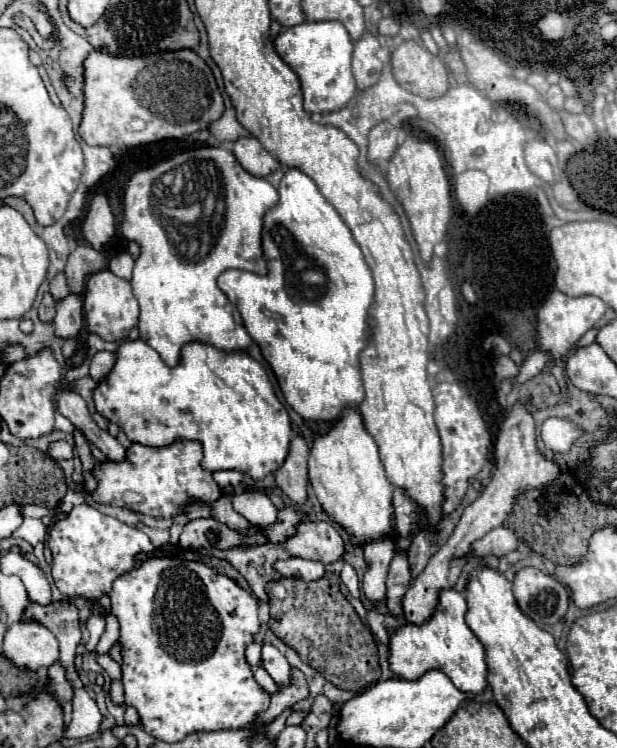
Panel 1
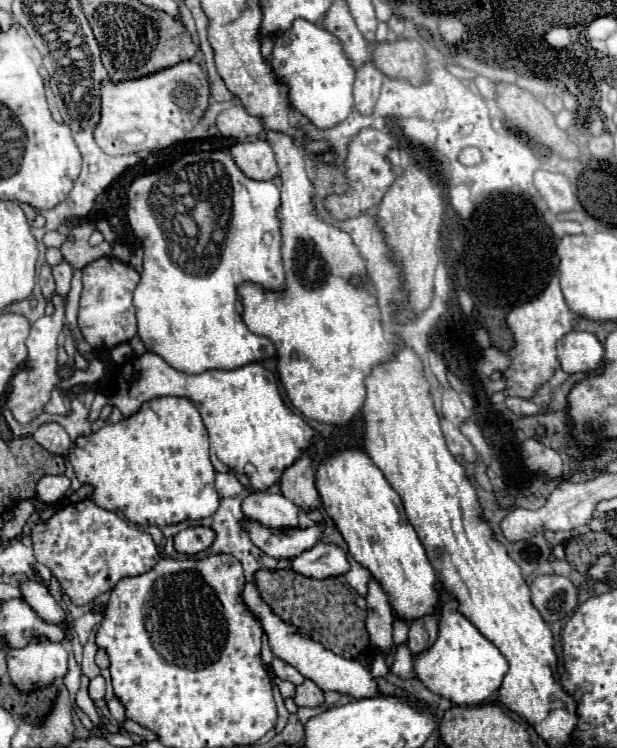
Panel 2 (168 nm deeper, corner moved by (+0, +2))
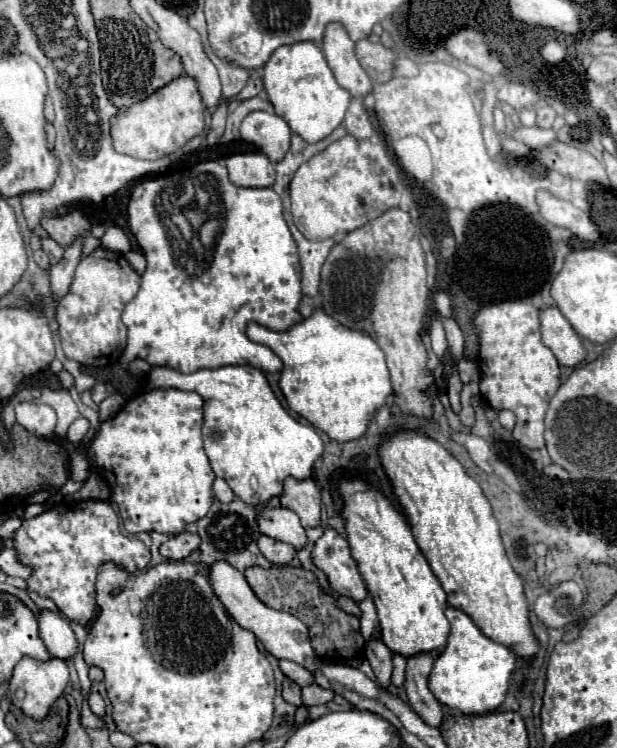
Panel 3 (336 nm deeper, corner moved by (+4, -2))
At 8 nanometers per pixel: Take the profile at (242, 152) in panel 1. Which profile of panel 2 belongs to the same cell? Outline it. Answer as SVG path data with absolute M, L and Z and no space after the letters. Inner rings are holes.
M258 136L252 142L234 144L230 154L238 168L252 180L272 180L278 174L276 156L264 136Z

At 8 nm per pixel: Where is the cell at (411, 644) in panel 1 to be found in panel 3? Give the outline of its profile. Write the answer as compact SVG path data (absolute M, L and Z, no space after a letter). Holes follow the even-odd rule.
M448 608L446 618L452 626L446 652L442 652L430 674L430 690L440 704L446 704L462 714L486 714L496 710L510 688L512 676L518 666L518 656L510 646L504 646L488 636L474 624L474 620L458 610Z

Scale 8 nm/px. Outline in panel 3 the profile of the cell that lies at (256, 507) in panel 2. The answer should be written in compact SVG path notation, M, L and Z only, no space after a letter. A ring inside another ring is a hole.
M264 508L258 514L258 526L264 536L286 542L300 550L306 546L306 532L296 512L288 508Z

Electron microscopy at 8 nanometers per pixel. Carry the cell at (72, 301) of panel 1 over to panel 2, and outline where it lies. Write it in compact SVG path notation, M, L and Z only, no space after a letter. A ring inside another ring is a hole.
M62 262L58 266L52 268L54 280L56 280L56 290L60 292L60 296L64 296L64 300L68 300L68 292L70 292L70 282L72 282L72 268L68 262Z

